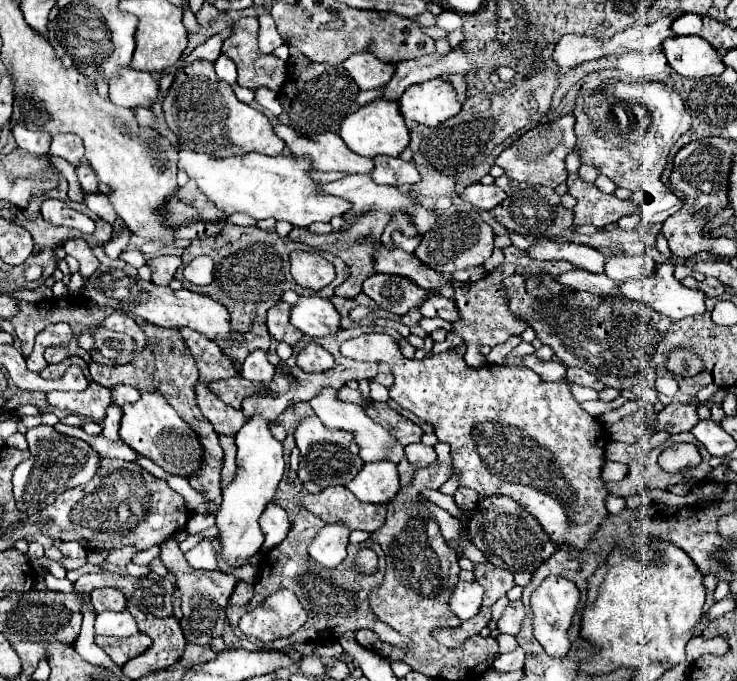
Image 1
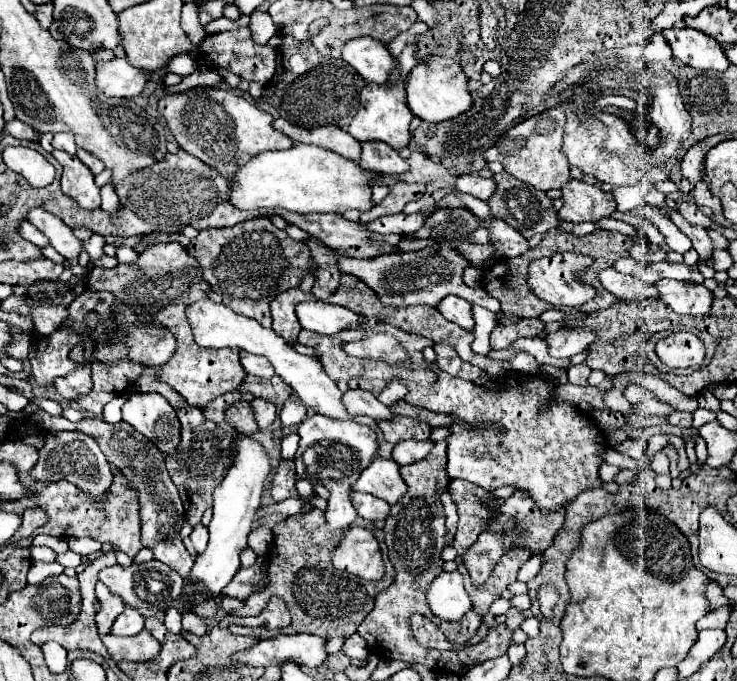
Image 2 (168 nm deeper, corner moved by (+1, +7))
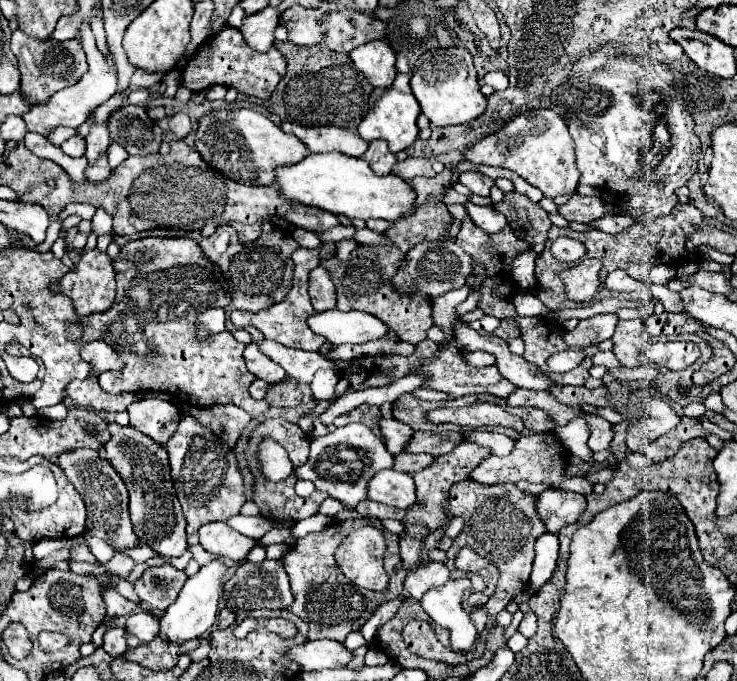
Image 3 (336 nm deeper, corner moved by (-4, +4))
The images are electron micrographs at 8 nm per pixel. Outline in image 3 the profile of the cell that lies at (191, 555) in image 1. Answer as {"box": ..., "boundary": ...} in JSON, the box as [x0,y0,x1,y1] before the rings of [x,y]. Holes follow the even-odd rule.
{"box":[198,522,256,560],"boundary":[[[226,522],[204,524],[198,530],[198,534],[200,534],[200,544],[204,550],[232,558],[232,560],[242,560],[250,552],[250,548],[256,546],[256,540],[232,530]]]}

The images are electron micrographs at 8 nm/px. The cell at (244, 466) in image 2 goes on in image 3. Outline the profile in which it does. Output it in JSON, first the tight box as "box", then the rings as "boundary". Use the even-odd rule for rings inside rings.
{"box":[160,560,226,642],"boundary":[[[212,560],[210,564],[202,566],[200,572],[192,578],[186,580],[184,588],[180,590],[176,602],[166,610],[166,614],[162,616],[162,624],[160,624],[160,636],[168,638],[170,642],[184,642],[190,638],[200,638],[202,634],[206,634],[210,630],[210,626],[216,620],[218,614],[218,602],[222,596],[222,586],[224,586],[224,576],[226,576],[226,566],[220,560]]]}

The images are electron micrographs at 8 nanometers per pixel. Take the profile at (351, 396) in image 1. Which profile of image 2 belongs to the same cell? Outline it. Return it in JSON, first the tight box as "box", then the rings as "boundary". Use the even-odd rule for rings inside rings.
{"box":[343,389,393,421],"boundary":[[[355,389],[355,391],[347,391],[343,395],[343,405],[349,413],[355,415],[367,415],[375,421],[385,421],[385,419],[391,419],[393,413],[389,407],[385,407],[373,393],[367,393],[367,391],[361,391],[361,389]]]}

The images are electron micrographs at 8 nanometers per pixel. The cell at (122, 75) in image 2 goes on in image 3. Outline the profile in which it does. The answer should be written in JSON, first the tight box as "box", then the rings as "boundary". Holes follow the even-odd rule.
{"box":[22,28,118,136],"boundary":[[[84,28],[82,32],[82,46],[84,46],[84,52],[88,56],[88,64],[90,64],[90,70],[82,76],[82,80],[78,80],[74,86],[70,88],[64,88],[60,92],[56,92],[46,104],[38,104],[34,106],[30,112],[26,112],[22,118],[24,122],[28,124],[28,130],[30,132],[38,132],[42,136],[46,136],[52,128],[56,126],[70,126],[70,128],[76,128],[80,126],[100,104],[104,104],[110,96],[114,96],[116,88],[118,88],[118,74],[116,74],[116,68],[114,64],[110,64],[106,60],[106,56],[96,48],[96,42],[94,42],[94,34],[90,28]]]}

